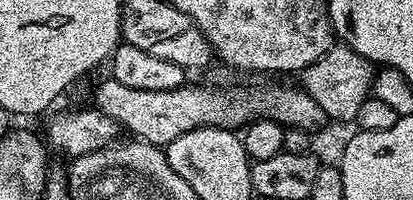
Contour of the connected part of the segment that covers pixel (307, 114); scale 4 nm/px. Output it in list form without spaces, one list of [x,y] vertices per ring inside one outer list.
[[[110,77],[104,79],[104,83],[99,83],[95,87],[94,110],[105,113],[105,117],[113,120],[122,130],[124,127],[128,136],[164,149],[173,141],[177,141],[177,137],[181,137],[181,133],[186,131],[198,127],[239,129],[256,117],[272,119],[283,124],[284,128],[296,127],[312,133],[318,133],[323,123],[328,122],[327,114],[323,112],[321,105],[317,105],[317,101],[313,101],[313,97],[309,97],[309,93],[299,85],[271,87],[260,95],[243,96],[190,85],[164,91],[129,89],[129,85],[121,85],[121,81]]]

